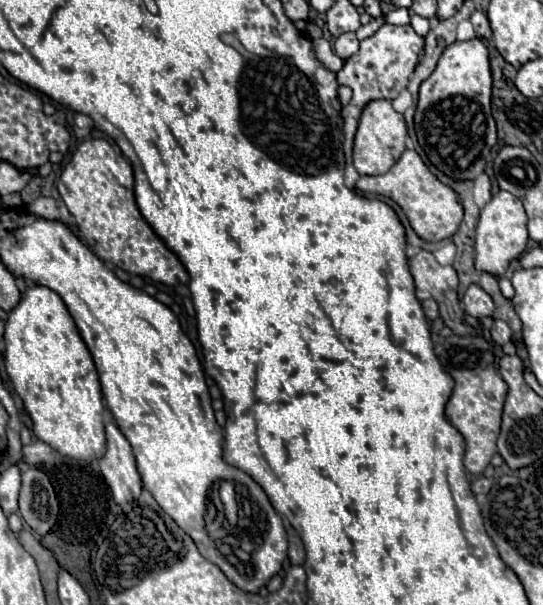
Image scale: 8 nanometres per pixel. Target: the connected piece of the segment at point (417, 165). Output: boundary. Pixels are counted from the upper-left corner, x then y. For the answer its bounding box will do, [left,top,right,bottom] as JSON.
[356,150,464,242]

